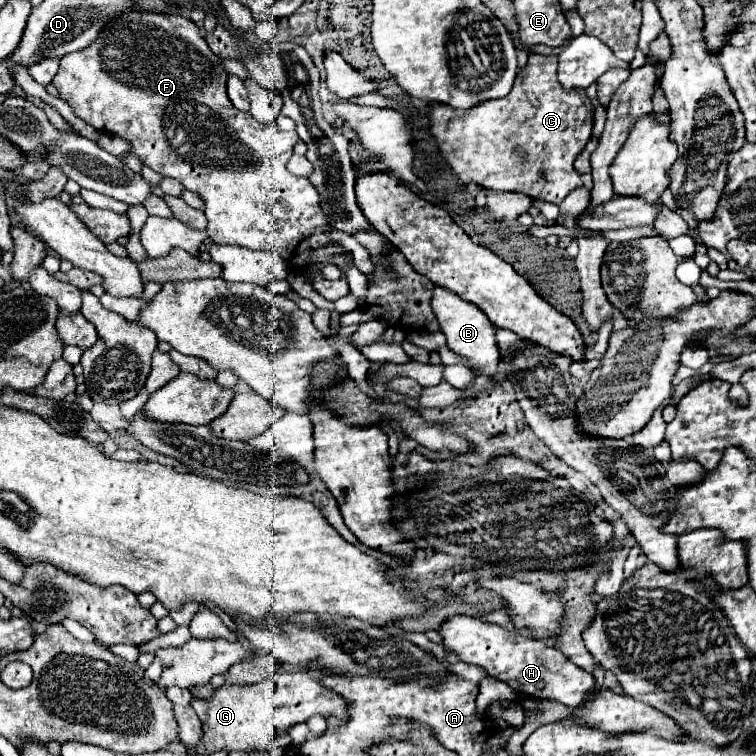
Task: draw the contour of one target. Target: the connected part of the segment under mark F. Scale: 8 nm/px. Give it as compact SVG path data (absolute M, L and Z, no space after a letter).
M128 12L128 14L122 14L118 16L118 22L110 22L108 26L104 26L104 30L100 32L100 36L96 38L96 42L92 42L88 48L80 50L80 52L72 52L64 58L60 58L60 70L58 74L54 76L52 84L56 86L56 90L60 92L60 98L66 100L70 104L70 108L74 110L74 114L78 118L82 118L84 122L88 122L90 126L94 126L96 130L100 132L110 132L110 134L116 134L116 136L122 136L126 138L130 144L132 144L132 154L136 154L146 166L150 166L152 170L156 170L158 174L162 176L170 176L170 178L176 178L186 190L190 192L196 192L206 208L206 218L208 218L208 236L212 238L212 242L216 244L248 244L246 248L258 248L258 250L274 250L274 252L280 252L282 258L288 260L288 268L295 272L306 275L314 284L314 288L326 298L326 300L338 300L342 296L348 294L348 282L346 282L346 276L342 276L340 282L326 282L320 274L320 268L322 266L312 266L312 264L326 264L328 260L334 260L336 264L340 264L344 268L344 260L342 258L332 258L328 254L316 254L316 250L320 250L324 244L330 244L332 240L326 236L326 230L328 230L328 220L326 220L326 214L322 210L322 204L320 204L320 196L318 192L314 190L312 182L308 178L298 178L298 176L292 176L288 170L286 170L286 162L290 160L290 156L294 154L294 144L300 140L296 132L282 132L276 124L262 124L262 122L256 122L252 118L252 114L246 114L246 112L240 112L232 106L230 98L226 96L226 78L228 74L224 72L222 64L220 64L220 58L208 48L204 36L200 34L198 26L188 20L188 18L182 18L182 16L164 16L164 14L152 14L152 12Z

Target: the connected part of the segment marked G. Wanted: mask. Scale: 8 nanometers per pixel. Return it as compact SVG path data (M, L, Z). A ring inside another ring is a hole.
M280 666L274 676L266 678L264 682L252 686L228 686L214 690L212 698L206 700L192 700L192 708L200 716L202 722L202 742L198 746L198 754L208 752L232 752L232 750L266 750L270 740L274 740L274 726L276 722L284 720L298 720L304 722L314 714L340 714L340 710L350 710L348 700L340 698L340 694L328 690L306 670L290 672L286 666Z

